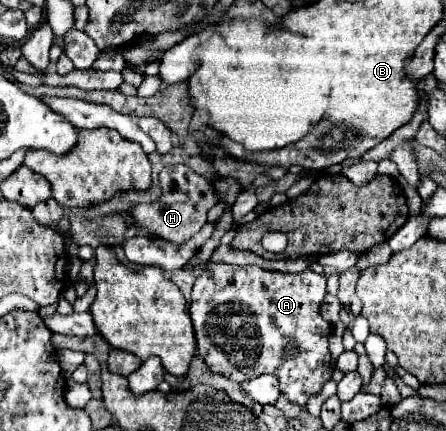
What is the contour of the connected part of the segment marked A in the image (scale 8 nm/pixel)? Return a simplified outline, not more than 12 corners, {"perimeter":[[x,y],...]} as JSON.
{"perimeter":[[209,263],[199,357],[297,405],[331,379],[325,275]]}

